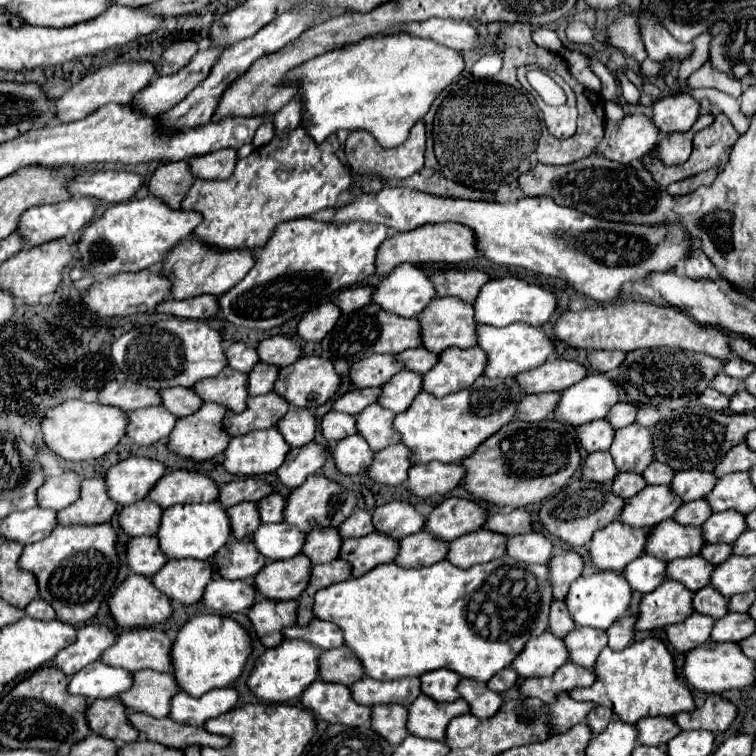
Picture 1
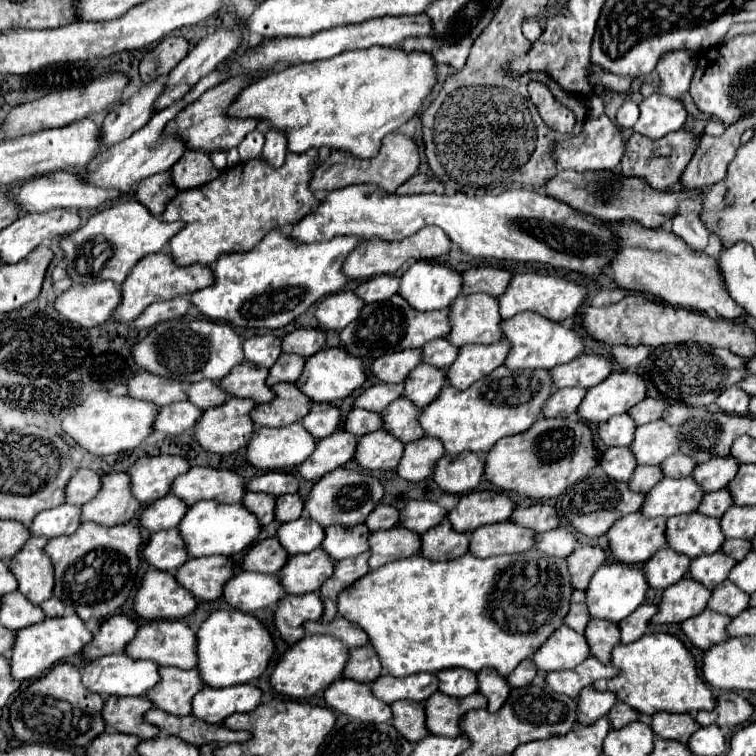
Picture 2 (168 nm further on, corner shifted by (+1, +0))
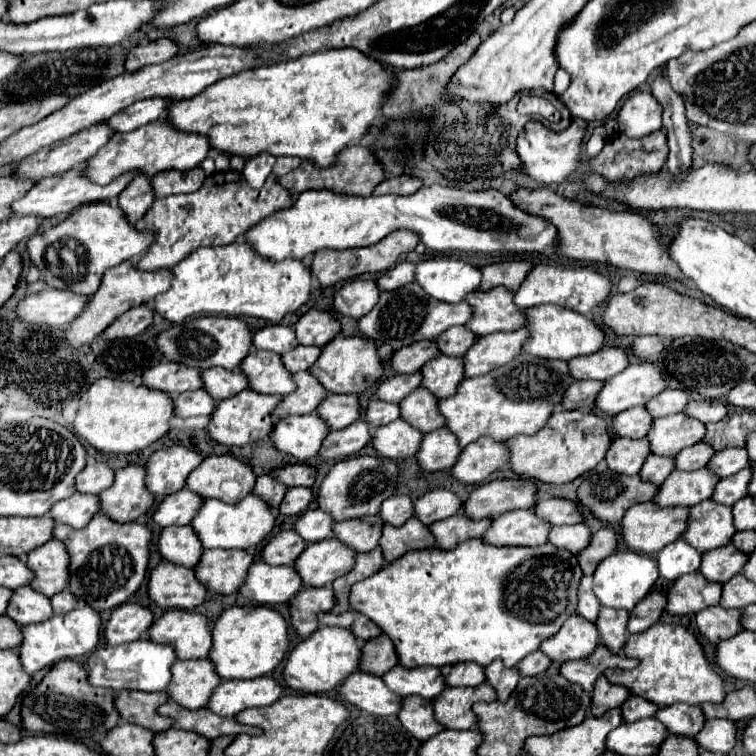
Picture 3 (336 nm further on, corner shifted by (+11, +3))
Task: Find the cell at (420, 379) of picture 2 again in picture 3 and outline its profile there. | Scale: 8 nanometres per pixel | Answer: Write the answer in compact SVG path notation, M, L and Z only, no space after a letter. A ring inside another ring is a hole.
M435 356L433 360L425 362L421 372L421 388L427 388L437 398L453 396L453 390L463 380L463 364L461 358L451 356Z

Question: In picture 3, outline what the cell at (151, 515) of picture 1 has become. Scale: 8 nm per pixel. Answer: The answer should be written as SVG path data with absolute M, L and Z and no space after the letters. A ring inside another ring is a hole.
M181 488L175 494L165 496L155 512L153 512L153 522L161 528L165 526L173 526L173 524L189 524L189 520L193 518L193 512L197 512L197 504L201 504L201 496L189 492L187 488Z

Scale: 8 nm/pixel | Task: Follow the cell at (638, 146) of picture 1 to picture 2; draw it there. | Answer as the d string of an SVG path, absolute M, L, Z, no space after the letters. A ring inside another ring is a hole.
M601 115L599 119L587 119L583 125L583 131L577 137L569 137L565 141L555 143L553 145L553 159L561 169L573 169L577 173L609 171L619 165L623 151L625 151L623 133L607 115Z

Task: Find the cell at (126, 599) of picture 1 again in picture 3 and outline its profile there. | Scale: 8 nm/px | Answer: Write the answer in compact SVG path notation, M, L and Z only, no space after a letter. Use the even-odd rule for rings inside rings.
M159 562L149 572L147 594L149 600L161 610L193 610L203 602L205 586L195 580L191 568L183 568L171 562Z

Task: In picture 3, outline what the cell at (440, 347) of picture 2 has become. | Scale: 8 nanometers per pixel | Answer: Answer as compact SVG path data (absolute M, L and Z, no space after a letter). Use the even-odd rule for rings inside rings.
M453 326L447 332L441 332L437 338L433 338L439 352L445 356L463 356L473 344L473 340L473 332L465 330L463 326Z

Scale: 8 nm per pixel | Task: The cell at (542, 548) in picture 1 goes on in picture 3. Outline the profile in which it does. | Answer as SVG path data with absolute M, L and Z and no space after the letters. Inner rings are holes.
M573 524L573 526L553 526L549 532L549 542L557 548L565 548L569 552L579 552L589 544L589 528L585 524Z

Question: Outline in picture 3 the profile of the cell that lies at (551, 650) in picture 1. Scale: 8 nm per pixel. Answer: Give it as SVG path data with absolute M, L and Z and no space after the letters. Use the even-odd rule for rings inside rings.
M571 616L557 634L549 636L541 644L541 652L553 662L581 660L593 652L597 646L597 630L593 622L581 620L581 616Z

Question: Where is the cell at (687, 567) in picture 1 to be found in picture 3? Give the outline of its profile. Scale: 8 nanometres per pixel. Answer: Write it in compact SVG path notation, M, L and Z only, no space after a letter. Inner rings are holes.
M727 544L727 546L715 548L711 552L705 552L699 572L709 582L723 584L725 580L729 580L741 572L741 564L745 564L745 554L739 552L737 548L733 548L731 544Z

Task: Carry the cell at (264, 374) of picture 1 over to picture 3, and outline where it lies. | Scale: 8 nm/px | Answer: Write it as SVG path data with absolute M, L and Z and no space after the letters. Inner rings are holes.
M297 346L293 350L289 350L287 354L281 356L283 366L287 368L287 372L299 372L299 370L307 370L315 360L317 354L321 352L321 348L311 348L311 346Z

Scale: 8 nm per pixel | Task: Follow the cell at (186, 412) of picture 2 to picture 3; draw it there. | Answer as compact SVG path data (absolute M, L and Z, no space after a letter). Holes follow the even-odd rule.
M203 390L185 392L173 398L173 412L177 418L189 418L189 416L201 416L211 414L215 408L213 398Z

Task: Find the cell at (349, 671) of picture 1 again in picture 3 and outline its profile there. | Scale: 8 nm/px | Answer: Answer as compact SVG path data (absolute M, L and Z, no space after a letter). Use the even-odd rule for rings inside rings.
M379 634L363 644L361 662L359 662L361 672L383 676L395 664L397 664L397 654L393 652L393 644L385 634Z

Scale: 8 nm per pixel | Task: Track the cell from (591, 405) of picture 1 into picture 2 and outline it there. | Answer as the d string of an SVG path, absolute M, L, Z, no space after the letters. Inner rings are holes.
M615 371L603 383L591 387L579 405L579 419L587 423L605 423L613 415L627 413L635 403L647 397L647 383L641 375Z

